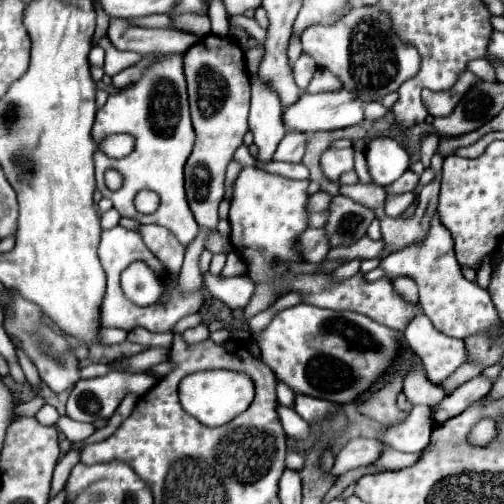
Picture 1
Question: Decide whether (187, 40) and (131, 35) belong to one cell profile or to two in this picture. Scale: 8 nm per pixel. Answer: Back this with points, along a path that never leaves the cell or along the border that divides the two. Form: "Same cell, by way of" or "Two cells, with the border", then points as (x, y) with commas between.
Same cell, by way of (159, 38)

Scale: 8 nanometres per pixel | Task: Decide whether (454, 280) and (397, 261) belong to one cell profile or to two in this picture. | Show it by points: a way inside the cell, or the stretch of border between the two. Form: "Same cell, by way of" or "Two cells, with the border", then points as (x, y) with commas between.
Same cell, by way of (434, 279), (407, 259)

